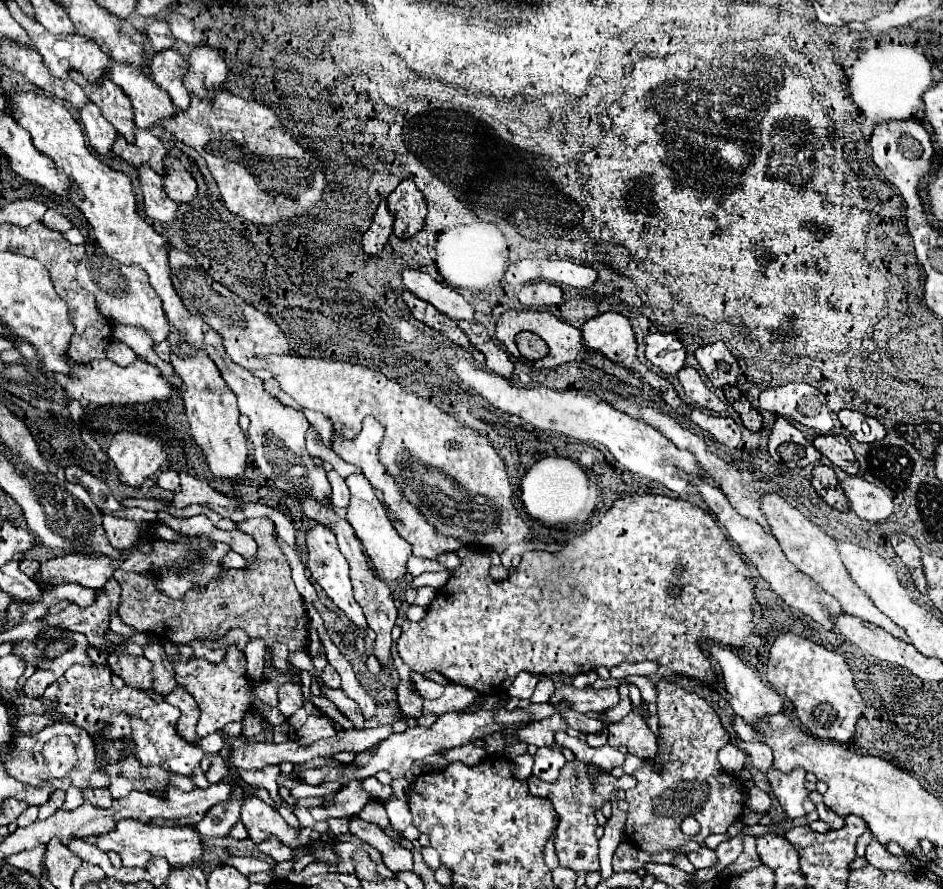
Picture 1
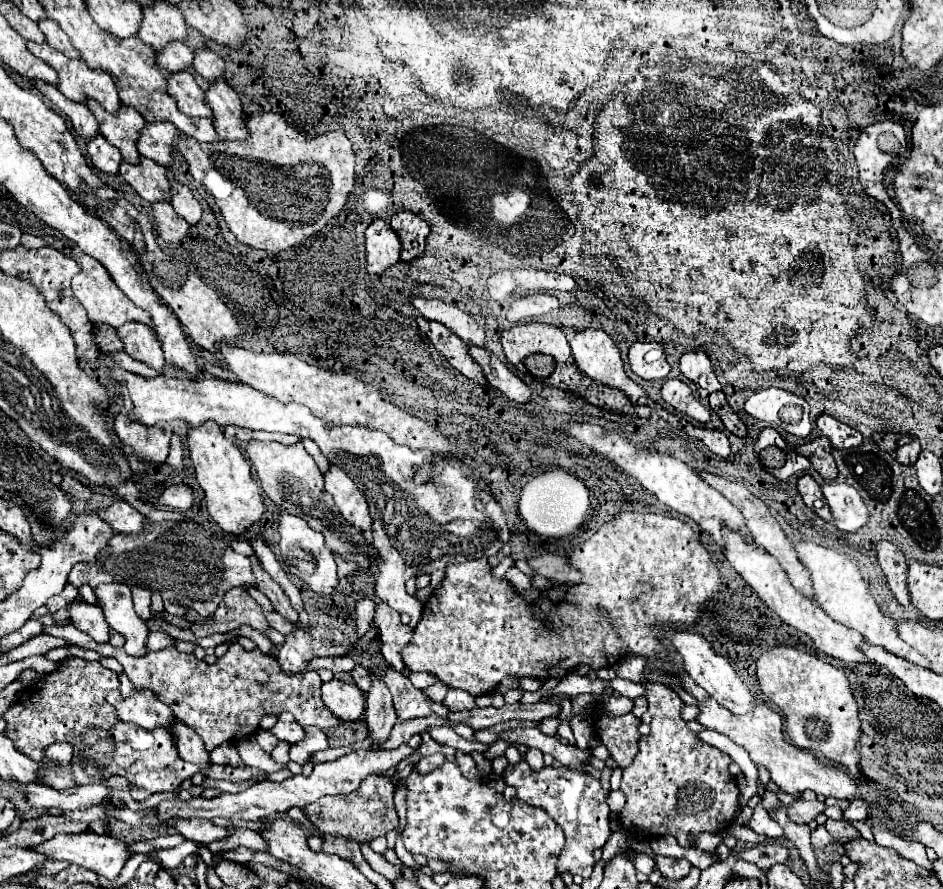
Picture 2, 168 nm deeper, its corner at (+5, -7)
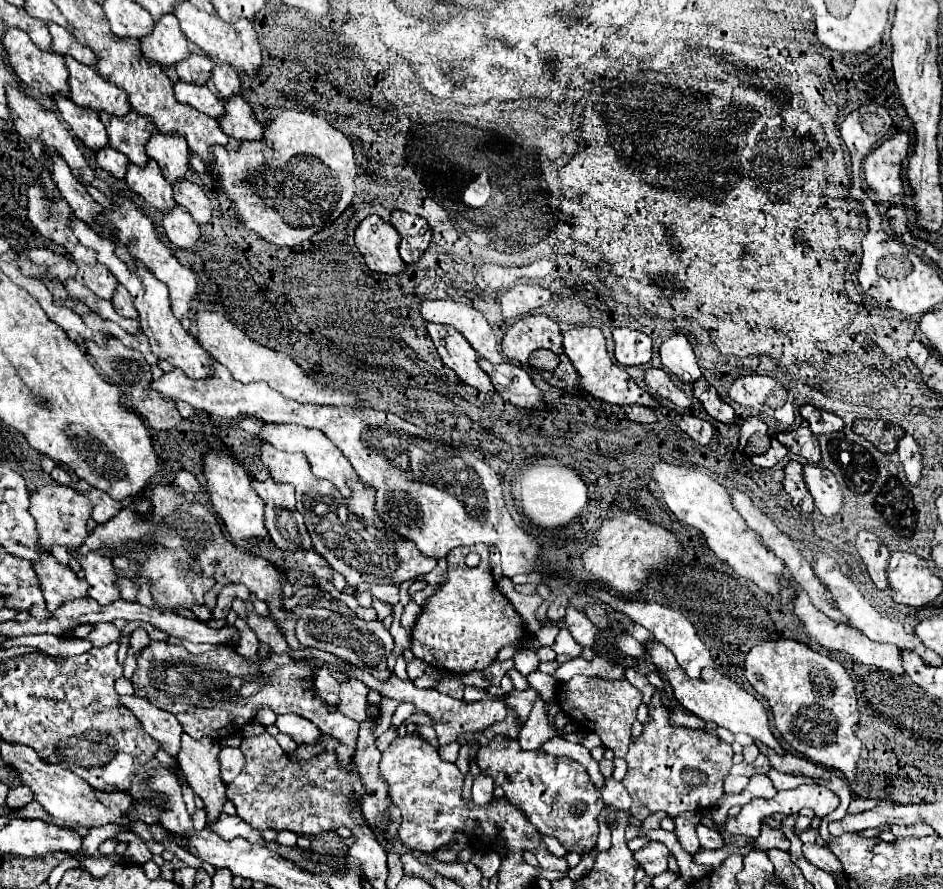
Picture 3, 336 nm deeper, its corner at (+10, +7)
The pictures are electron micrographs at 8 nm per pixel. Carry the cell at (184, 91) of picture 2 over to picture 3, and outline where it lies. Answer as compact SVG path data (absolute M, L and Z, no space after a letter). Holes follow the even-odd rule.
M183 80L175 82L175 98L179 102L191 104L193 108L197 108L199 112L217 118L223 114L223 104L219 104L219 98L213 96L213 92L207 86L195 86L195 84L187 84Z

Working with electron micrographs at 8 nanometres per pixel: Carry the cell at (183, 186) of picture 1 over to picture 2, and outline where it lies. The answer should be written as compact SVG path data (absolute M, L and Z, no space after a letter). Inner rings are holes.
M172 182L172 206L178 216L182 216L188 224L198 224L202 218L202 206L194 198L192 190L180 182Z

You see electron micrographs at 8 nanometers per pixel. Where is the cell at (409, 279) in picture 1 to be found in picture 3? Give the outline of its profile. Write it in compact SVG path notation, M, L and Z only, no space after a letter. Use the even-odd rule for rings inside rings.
M425 300L421 302L421 314L429 322L449 324L459 330L477 350L477 354L485 356L489 362L503 362L503 354L497 348L497 340L491 326L487 324L485 316L471 304L463 304L457 300Z

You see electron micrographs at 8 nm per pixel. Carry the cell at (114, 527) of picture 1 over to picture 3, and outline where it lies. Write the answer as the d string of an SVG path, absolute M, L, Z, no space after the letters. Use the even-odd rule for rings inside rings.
M45 486L31 492L31 516L37 522L39 530L39 554L47 554L53 546L65 546L65 548L79 548L85 542L87 522L91 518L93 504L87 496L79 494L71 486Z

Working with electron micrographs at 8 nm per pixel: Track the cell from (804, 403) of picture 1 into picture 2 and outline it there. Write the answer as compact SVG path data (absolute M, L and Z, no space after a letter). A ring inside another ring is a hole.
M766 388L754 392L744 402L744 412L758 420L764 420L768 426L776 430L800 438L806 438L812 430L808 402L782 388Z

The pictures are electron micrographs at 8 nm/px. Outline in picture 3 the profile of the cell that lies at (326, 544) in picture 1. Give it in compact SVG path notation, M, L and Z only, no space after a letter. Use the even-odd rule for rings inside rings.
M273 478L253 480L257 494L265 502L265 528L271 540L283 552L311 550L311 536L307 534L303 516L295 508L295 492L287 484L277 484Z

